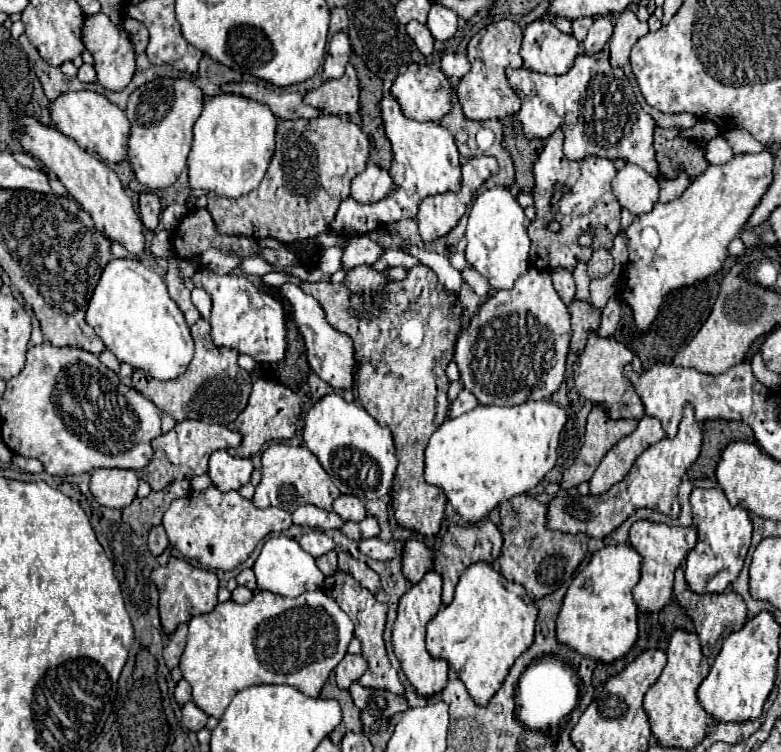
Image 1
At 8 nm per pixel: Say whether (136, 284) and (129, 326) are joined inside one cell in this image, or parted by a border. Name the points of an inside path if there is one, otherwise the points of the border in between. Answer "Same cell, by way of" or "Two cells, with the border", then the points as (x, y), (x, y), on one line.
Same cell, by way of (141, 303)

